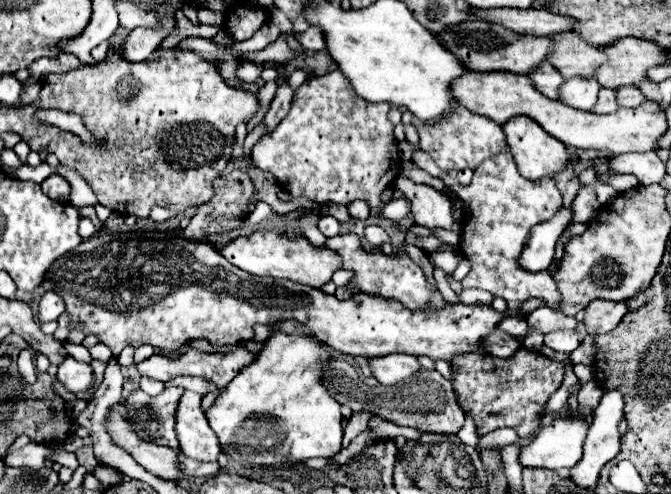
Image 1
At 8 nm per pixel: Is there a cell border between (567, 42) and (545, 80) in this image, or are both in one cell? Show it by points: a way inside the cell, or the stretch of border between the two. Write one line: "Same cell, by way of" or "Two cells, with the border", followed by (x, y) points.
Two cells, with the border (550, 61), (553, 66), (556, 66), (556, 69), (560, 70), (560, 73), (563, 74), (565, 80)

